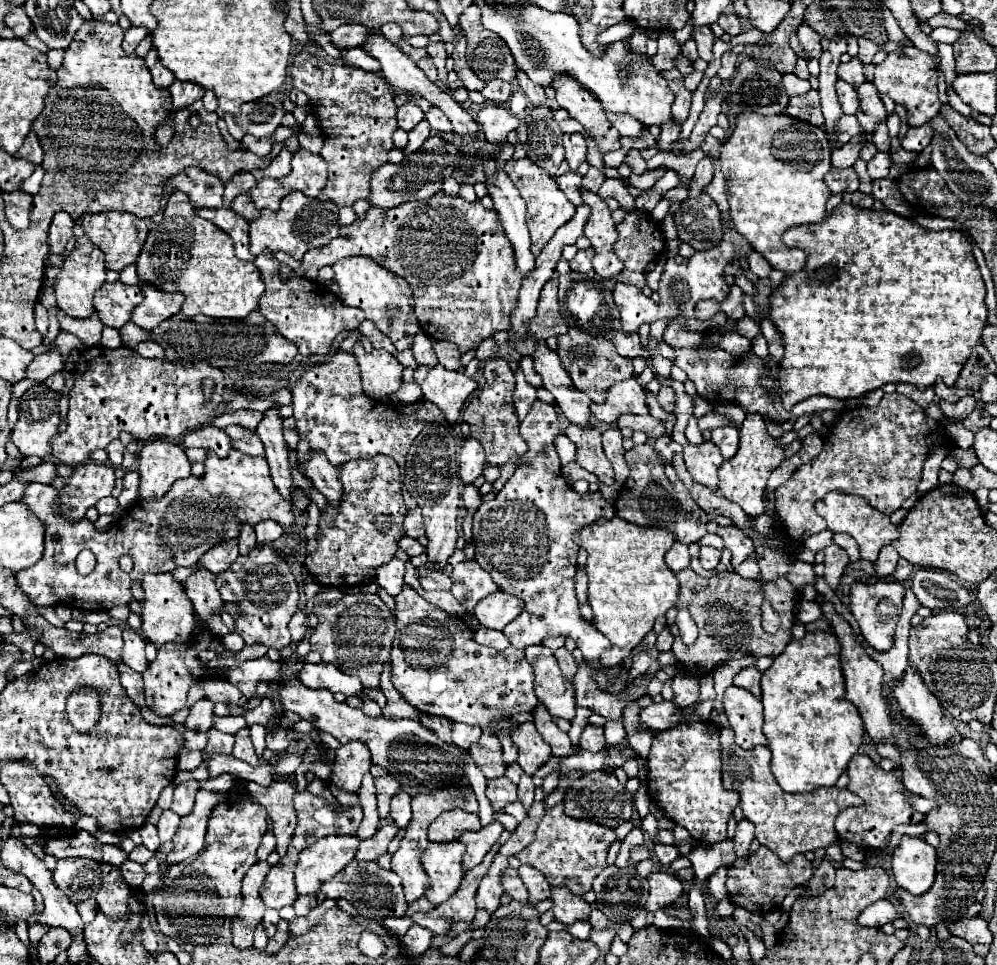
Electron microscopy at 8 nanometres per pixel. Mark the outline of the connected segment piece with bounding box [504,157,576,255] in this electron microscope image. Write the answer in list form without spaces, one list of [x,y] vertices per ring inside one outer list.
[[[526,157],[524,159],[512,159],[512,161],[508,161],[504,165],[504,169],[506,169],[508,177],[514,181],[514,185],[518,187],[518,191],[522,193],[522,199],[526,201],[526,207],[528,207],[526,225],[530,229],[532,253],[540,255],[540,251],[552,239],[552,235],[556,233],[556,229],[562,227],[566,221],[570,221],[570,217],[576,213],[576,207],[566,199],[566,195],[558,189],[556,181],[550,179],[550,175],[546,175],[546,171],[542,171],[538,165],[530,163]]]

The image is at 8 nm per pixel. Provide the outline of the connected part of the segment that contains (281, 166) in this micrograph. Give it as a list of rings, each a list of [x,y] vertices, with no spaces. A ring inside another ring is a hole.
[[[282,149],[278,153],[278,157],[270,163],[270,167],[266,169],[258,169],[258,171],[252,171],[252,175],[260,181],[264,177],[274,177],[274,179],[280,179],[280,177],[286,177],[290,173],[290,159],[292,159],[292,153],[288,149]]]

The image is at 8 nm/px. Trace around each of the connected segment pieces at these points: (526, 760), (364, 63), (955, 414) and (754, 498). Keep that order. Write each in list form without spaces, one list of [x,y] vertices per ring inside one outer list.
[[[520,723],[520,727],[512,733],[512,741],[518,747],[518,765],[524,773],[534,775],[536,769],[546,765],[552,757],[550,745],[542,739],[542,735],[534,729],[534,723]]]
[[[362,47],[358,49],[342,49],[340,51],[340,59],[352,67],[364,69],[364,71],[380,71],[380,61],[374,61],[374,57],[370,57]]]
[[[968,395],[968,397],[962,397],[962,399],[956,401],[956,403],[940,401],[938,405],[940,405],[942,413],[944,413],[948,419],[964,419],[964,417],[968,417],[968,415],[972,413],[972,409],[976,407],[976,399]]]
[[[748,413],[742,427],[740,427],[740,447],[738,453],[730,459],[724,461],[720,467],[720,495],[728,501],[738,503],[750,517],[758,517],[764,513],[764,501],[762,493],[766,489],[766,481],[774,469],[780,467],[780,463],[794,453],[798,453],[802,447],[802,441],[796,439],[790,445],[782,445],[778,439],[770,437],[764,425],[762,415],[758,413]]]

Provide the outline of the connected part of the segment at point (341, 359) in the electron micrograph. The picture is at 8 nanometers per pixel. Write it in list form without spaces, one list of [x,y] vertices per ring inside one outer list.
[[[338,351],[330,363],[314,367],[302,375],[302,379],[292,387],[292,407],[298,435],[308,439],[312,451],[326,453],[334,467],[340,467],[352,459],[388,455],[404,471],[406,453],[424,425],[430,421],[446,421],[442,411],[426,399],[412,405],[394,403],[394,407],[382,407],[380,401],[370,401],[370,397],[362,393],[354,355],[342,351]]]

